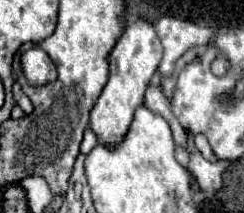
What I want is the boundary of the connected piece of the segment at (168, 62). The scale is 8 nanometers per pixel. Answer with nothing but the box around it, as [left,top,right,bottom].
[153,16,215,76]

